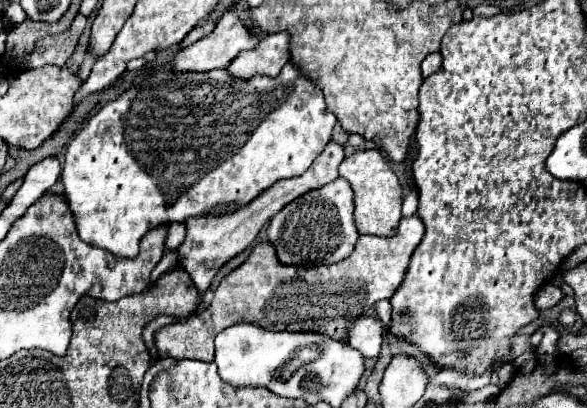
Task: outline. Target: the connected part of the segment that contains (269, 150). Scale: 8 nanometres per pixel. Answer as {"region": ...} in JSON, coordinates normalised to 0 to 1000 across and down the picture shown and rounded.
{"region":[[[487,154],[474,189],[443,184],[443,189],[429,189],[426,199],[399,194],[382,169],[365,169],[354,179],[293,179],[286,169],[279,174],[269,169],[252,184],[252,199],[239,203],[232,218],[221,218],[218,228],[208,228],[194,248],[177,257],[147,301],[147,311],[126,336],[126,346],[112,365],[112,395],[109,395],[102,444],[109,453],[109,483],[123,512],[136,586],[153,600],[184,610],[187,620],[194,620],[194,630],[232,630],[239,586],[252,571],[252,561],[273,547],[296,547],[296,542],[310,547],[324,527],[348,527],[348,522],[358,522],[368,502],[385,502],[385,498],[405,498],[409,507],[416,507],[429,488],[436,488],[450,463],[463,458],[470,444],[514,429],[562,346],[569,301],[572,301],[572,287],[559,277],[552,252],[552,228],[528,194],[514,189],[497,154]]]}

